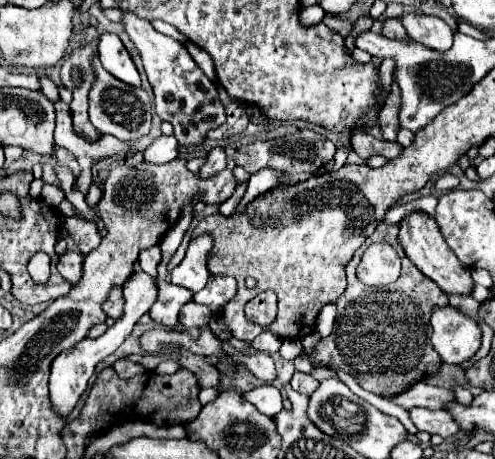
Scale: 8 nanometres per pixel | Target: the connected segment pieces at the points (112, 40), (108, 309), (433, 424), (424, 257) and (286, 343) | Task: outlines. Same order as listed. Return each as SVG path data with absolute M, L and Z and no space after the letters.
M101 34L99 36L99 60L101 60L103 68L117 80L131 84L135 88L141 86L139 72L117 34Z
M113 286L111 292L109 292L109 296L107 296L107 300L103 302L103 312L105 312L109 318L117 320L117 318L123 314L123 304L125 304L125 300L123 300L123 290L121 290L121 286L119 286L119 288Z
M411 408L409 410L411 420L419 430L425 430L429 434L439 434L443 438L449 438L457 432L461 432L461 426L455 424L455 418L451 412L445 410L427 410L427 408Z
M413 212L407 218L403 218L401 222L401 230L399 230L399 242L405 250L405 254L409 256L409 260L427 276L431 278L445 294L471 294L473 292L473 280L471 274L467 270L467 266L463 266L459 262L459 258L451 252L451 248L447 248L443 234L439 232L439 226L433 218L429 218L425 212Z
M283 340L283 346L279 352L285 360L295 360L303 352L303 346L299 340Z

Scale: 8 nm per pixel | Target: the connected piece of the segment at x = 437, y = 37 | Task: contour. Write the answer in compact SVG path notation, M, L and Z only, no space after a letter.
M401 14L399 20L403 22L411 40L431 50L447 52L453 46L453 30L441 18L425 14Z

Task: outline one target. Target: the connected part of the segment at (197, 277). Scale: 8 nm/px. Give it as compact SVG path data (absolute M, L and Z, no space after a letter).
M201 234L191 240L187 256L183 262L173 270L173 280L177 286L183 286L197 294L199 290L205 288L209 270L205 264L205 254L213 248L213 236L211 234Z

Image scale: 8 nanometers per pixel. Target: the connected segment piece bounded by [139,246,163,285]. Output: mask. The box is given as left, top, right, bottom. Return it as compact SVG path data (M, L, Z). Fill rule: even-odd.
M151 246L151 248L147 248L147 250L143 250L141 254L139 254L139 266L141 266L141 270L143 272L147 272L147 274L151 274L153 279L157 285L157 266L159 266L159 262L161 262L161 248L159 246Z

